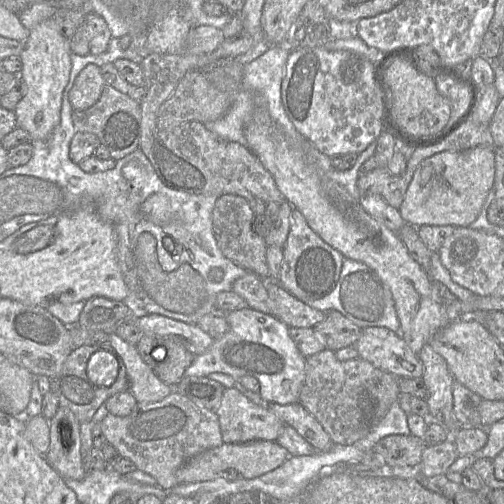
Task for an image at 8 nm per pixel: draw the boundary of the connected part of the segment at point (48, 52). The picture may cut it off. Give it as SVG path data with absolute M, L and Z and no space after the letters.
M52 18L30 30L20 55L22 70L20 79L25 84L25 94L14 113L17 127L29 133L32 140L46 140L60 123L63 91L69 82L71 71L70 40L56 28Z

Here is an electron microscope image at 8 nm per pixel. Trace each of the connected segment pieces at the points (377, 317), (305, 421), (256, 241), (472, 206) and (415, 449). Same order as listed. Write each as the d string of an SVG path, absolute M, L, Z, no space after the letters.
M344 258L339 280L331 293L321 299L308 301L308 304L323 312L337 310L360 328L382 326L397 334L400 331L400 321L390 288L375 271L357 260Z
M299 402L290 404L268 403L283 424L292 426L315 451L328 451L334 445L319 421Z
M235 194L218 196L212 212L212 227L221 251L236 265L266 280L270 278L266 260L267 245L264 237L254 231L253 219L254 212L244 197Z
M491 147L436 153L424 159L415 169L398 211L403 220L414 227L468 227L478 217L494 185L494 174L495 158Z
M389 435L377 441L372 451L382 456L390 467L415 466L421 463L427 444L424 439L409 435Z

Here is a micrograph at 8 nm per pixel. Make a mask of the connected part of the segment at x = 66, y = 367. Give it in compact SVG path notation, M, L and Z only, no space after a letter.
M85 344L74 349L64 362L61 371L55 377L50 378L51 390L57 395L59 406L66 407L72 411L80 424L90 422L99 409L111 396L129 390L129 379L123 360L117 356L119 373L116 381L109 387L101 387L93 384L87 376L87 364L90 357L97 351L108 350L116 354L114 349L108 345Z

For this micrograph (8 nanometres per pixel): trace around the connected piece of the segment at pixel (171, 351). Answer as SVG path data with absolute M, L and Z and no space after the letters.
M178 336L162 337L161 340L163 341L158 341L158 345L165 345L168 353L153 370L167 385L177 384L185 376L185 371L192 364L195 355Z

